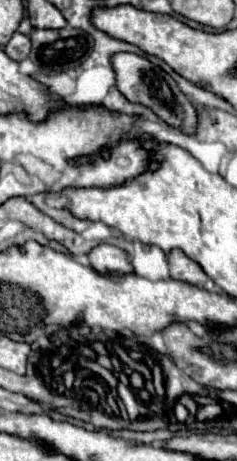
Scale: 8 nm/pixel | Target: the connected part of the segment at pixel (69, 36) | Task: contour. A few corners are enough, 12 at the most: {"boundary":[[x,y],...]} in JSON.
{"boundary":[[70,26],[34,28],[30,60],[56,72],[78,68],[94,46]]}

